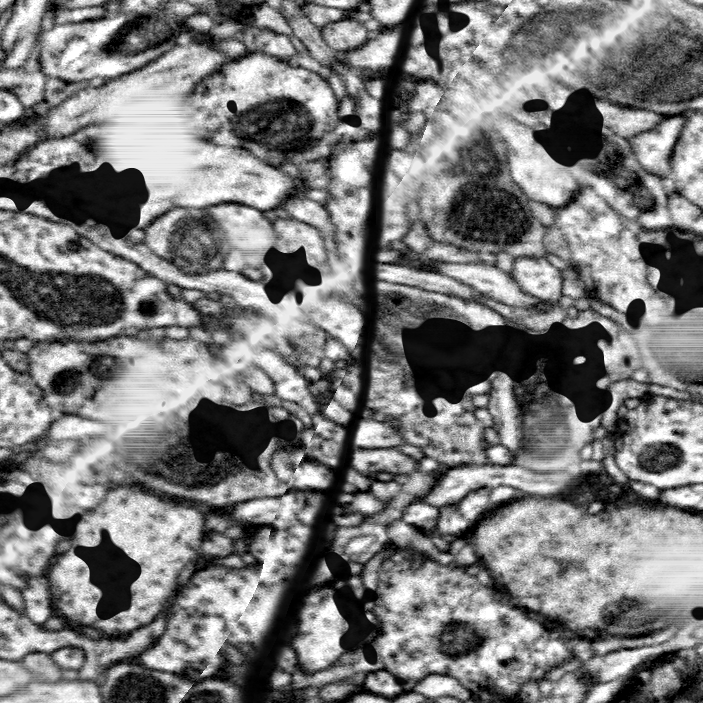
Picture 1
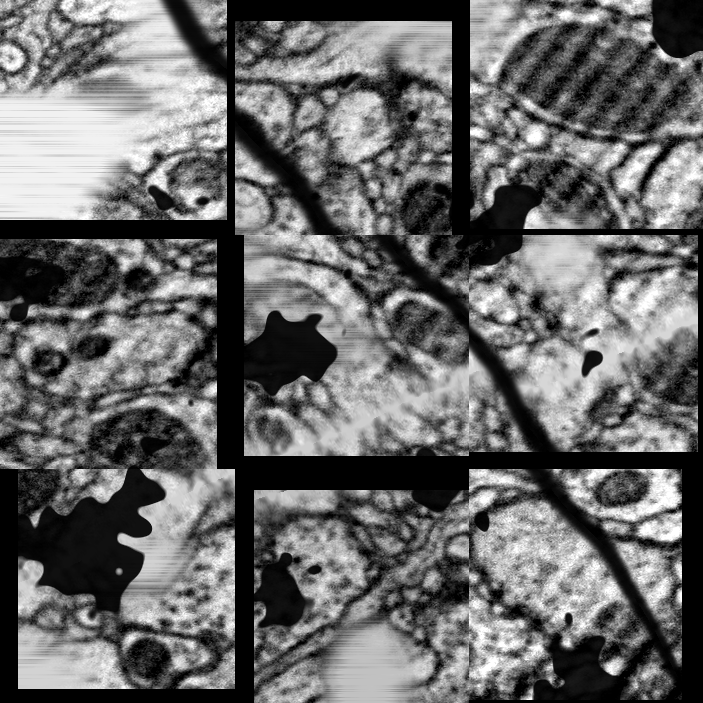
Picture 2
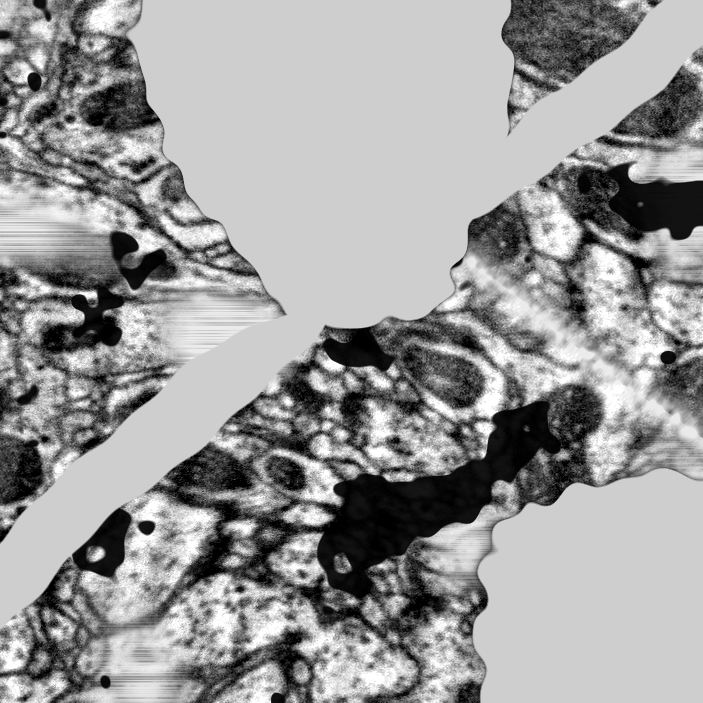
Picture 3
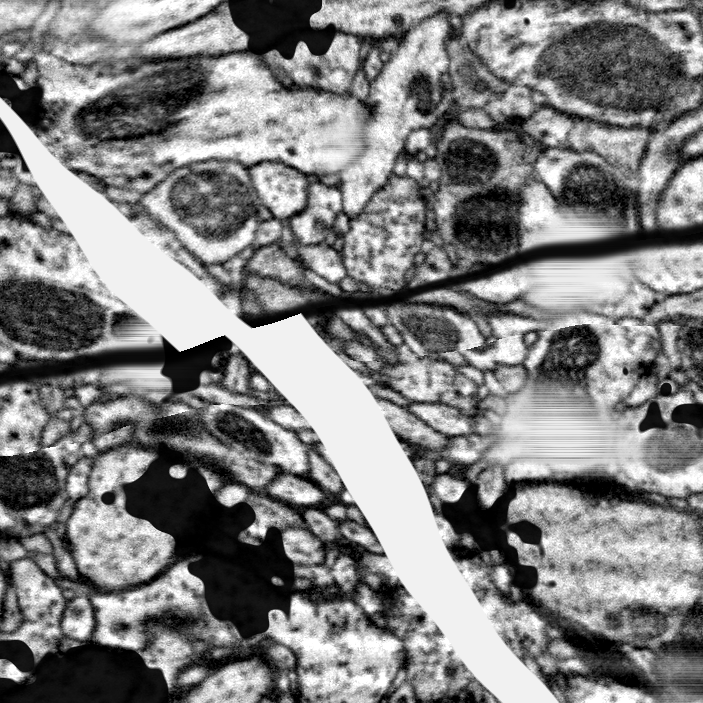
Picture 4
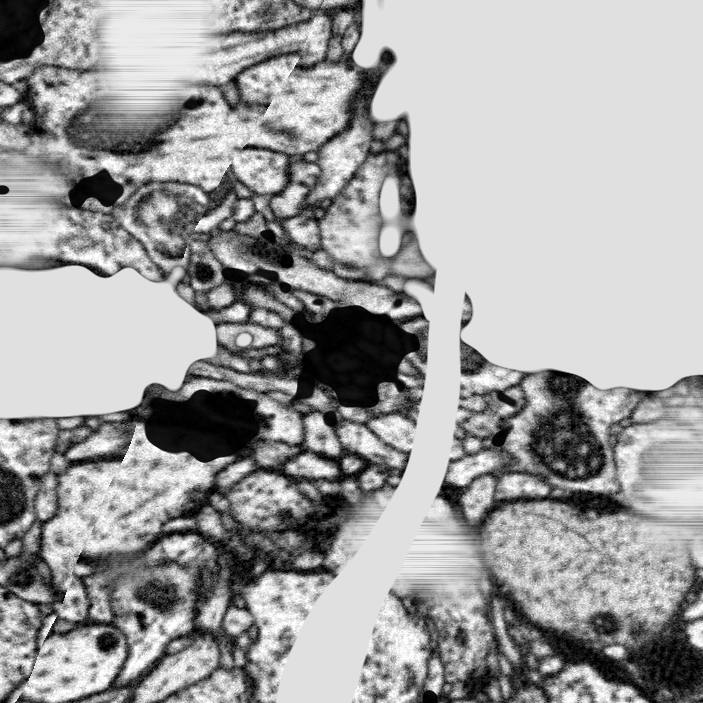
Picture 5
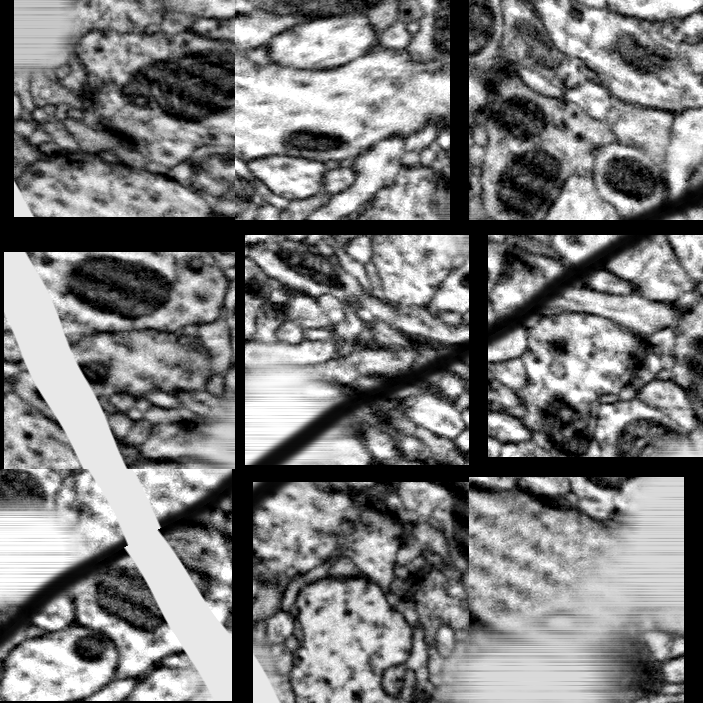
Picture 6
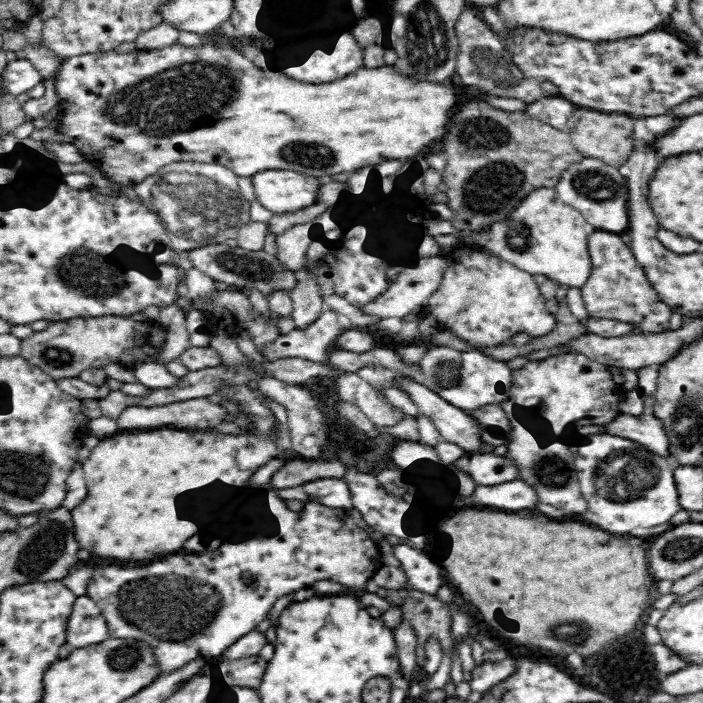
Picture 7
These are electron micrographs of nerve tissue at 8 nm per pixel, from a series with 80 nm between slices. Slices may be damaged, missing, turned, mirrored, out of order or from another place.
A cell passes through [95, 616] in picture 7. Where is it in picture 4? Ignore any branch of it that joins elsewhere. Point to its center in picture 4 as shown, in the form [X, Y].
[77, 623]

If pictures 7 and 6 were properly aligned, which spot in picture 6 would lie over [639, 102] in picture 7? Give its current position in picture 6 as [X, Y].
[678, 92]

